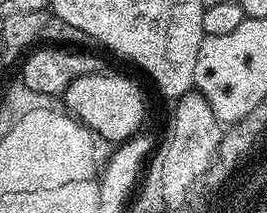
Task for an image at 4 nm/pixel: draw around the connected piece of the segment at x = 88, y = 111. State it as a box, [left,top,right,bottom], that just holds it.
[64,72,146,144]

